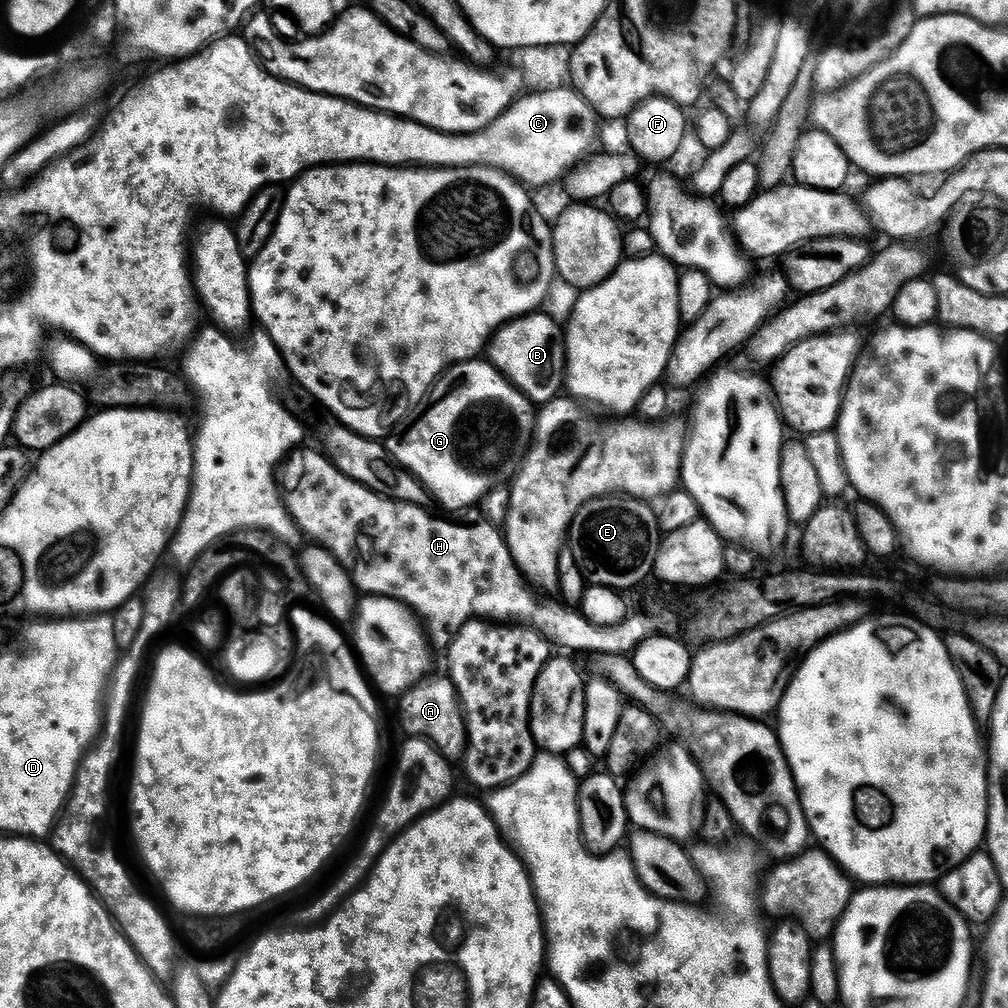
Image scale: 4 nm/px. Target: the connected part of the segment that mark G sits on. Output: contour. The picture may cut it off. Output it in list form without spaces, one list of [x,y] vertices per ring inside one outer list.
[[[484,358],[466,360],[452,365],[436,381],[415,419],[403,430],[391,433],[386,447],[393,461],[408,469],[435,499],[437,496],[448,508],[468,508],[483,496],[490,495],[499,484],[507,485],[516,476],[533,444],[537,415],[532,401],[521,394],[491,362]]]

